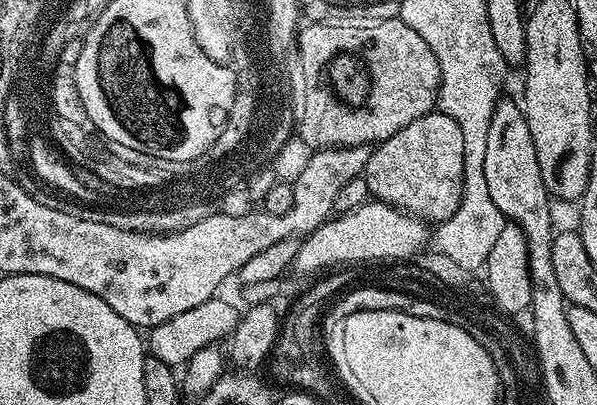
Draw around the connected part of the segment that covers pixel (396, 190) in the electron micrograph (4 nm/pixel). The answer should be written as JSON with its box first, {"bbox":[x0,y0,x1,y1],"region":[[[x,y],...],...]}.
{"bbox":[363,111,463,223],"region":[[[440,111],[423,115],[415,119],[415,123],[407,123],[403,131],[380,142],[370,152],[363,176],[367,179],[370,194],[385,205],[392,205],[403,213],[411,213],[426,223],[451,219],[451,215],[459,211],[459,201],[463,199],[463,134],[459,132],[459,123],[455,123],[451,115]]]}

